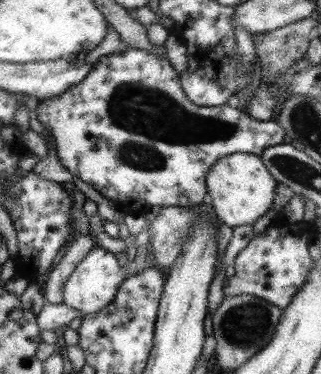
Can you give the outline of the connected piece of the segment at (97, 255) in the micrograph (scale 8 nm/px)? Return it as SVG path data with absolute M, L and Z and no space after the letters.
M93 246L87 255L76 265L66 283L62 286L62 302L64 305L78 311L80 318L84 319L94 313L102 311L114 299L119 285L125 280L126 273L122 260L106 249Z

